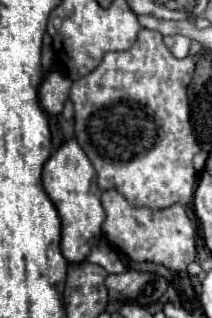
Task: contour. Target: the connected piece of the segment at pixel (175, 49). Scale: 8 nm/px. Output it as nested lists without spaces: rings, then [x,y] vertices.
[[[168,35],[168,37],[164,37],[164,43],[170,49],[170,53],[174,57],[178,57],[178,59],[188,55],[188,49],[190,49],[190,39],[188,37],[184,37],[184,35]]]

